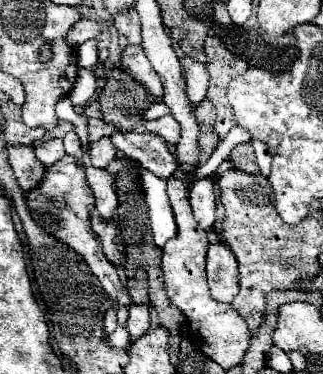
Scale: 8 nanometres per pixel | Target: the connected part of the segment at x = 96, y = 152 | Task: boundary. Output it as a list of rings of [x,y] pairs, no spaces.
[[[100,138],[96,142],[90,142],[88,146],[90,150],[90,162],[96,168],[106,168],[108,162],[112,162],[116,158],[116,146],[112,144],[110,138]]]

